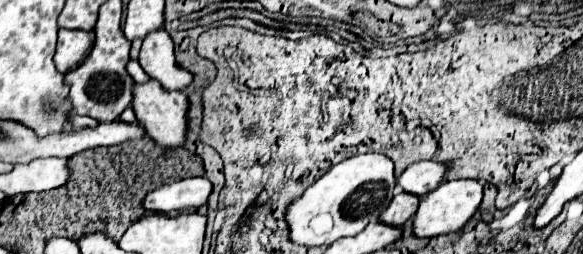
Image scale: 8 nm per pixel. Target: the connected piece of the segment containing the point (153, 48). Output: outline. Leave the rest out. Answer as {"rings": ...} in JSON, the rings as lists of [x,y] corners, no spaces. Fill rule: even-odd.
{"rings":[[[162,28],[158,32],[150,32],[150,36],[142,40],[138,62],[144,72],[158,80],[166,90],[184,90],[192,82],[192,74],[178,68],[174,60],[174,44]]]}

